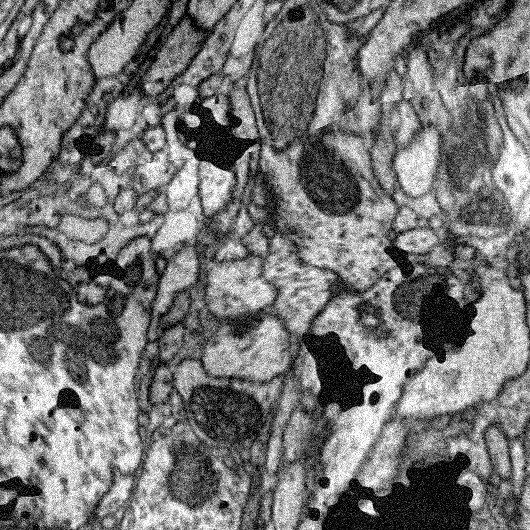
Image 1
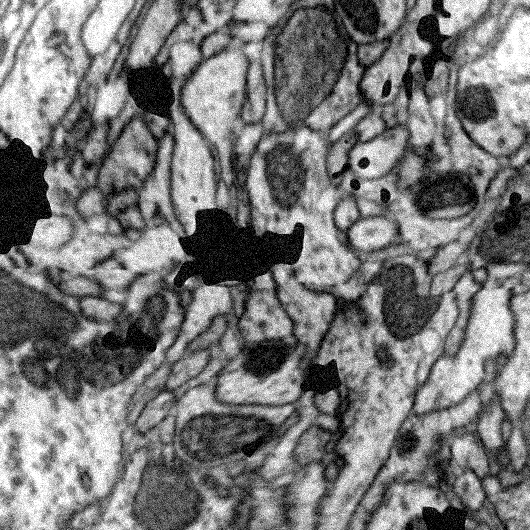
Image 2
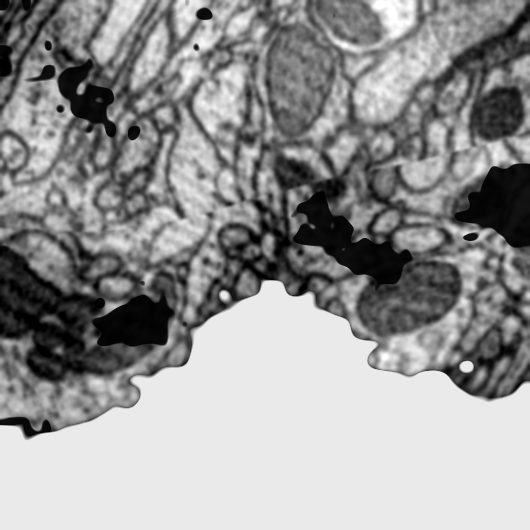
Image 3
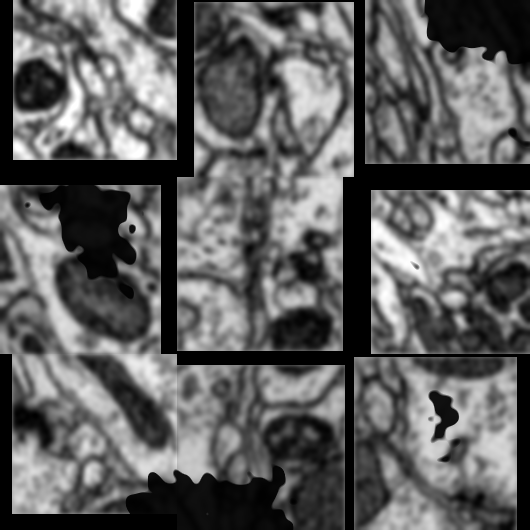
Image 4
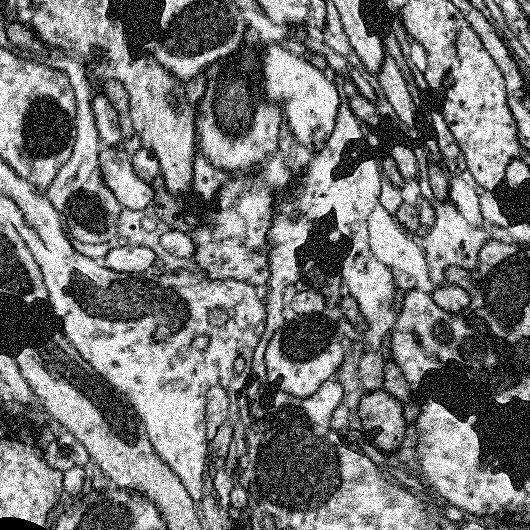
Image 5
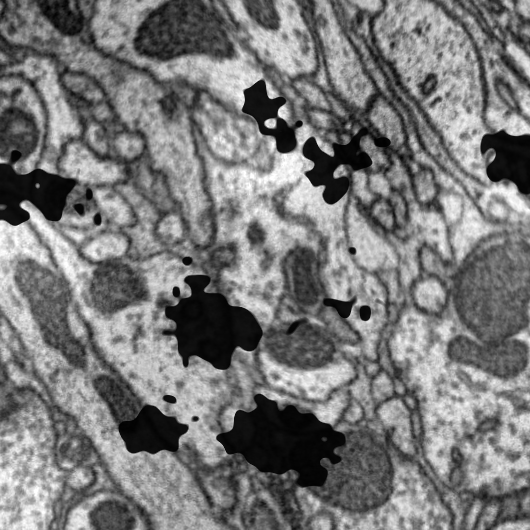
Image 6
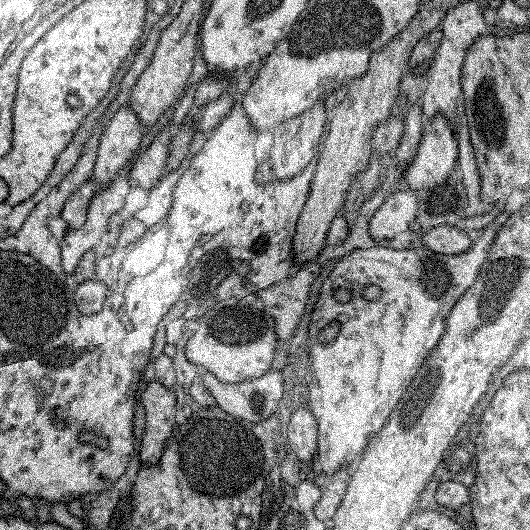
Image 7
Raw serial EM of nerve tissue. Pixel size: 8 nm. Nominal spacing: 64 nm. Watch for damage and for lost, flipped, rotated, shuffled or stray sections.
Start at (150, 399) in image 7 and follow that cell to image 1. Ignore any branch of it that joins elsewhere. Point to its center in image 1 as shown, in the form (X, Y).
(162, 387)

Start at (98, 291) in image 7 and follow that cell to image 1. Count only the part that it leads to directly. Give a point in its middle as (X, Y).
(88, 294)

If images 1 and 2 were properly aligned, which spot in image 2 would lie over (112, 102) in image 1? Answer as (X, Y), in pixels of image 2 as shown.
(104, 82)

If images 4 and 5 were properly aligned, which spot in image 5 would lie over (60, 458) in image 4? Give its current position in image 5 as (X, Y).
(42, 467)

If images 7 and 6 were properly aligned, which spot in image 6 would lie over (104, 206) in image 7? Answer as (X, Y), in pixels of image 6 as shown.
(404, 190)

